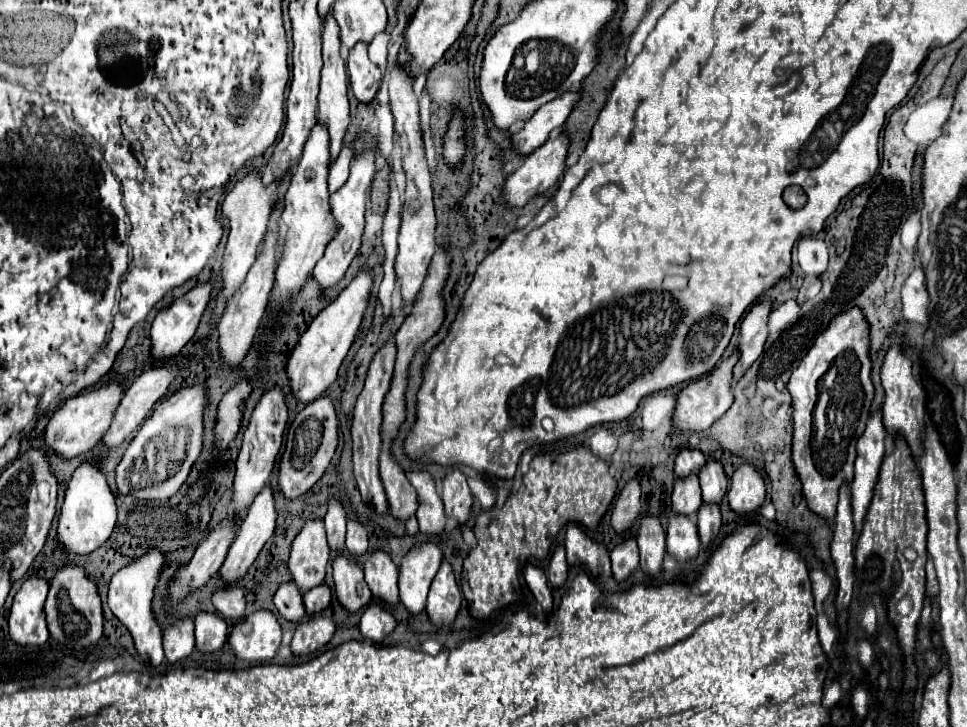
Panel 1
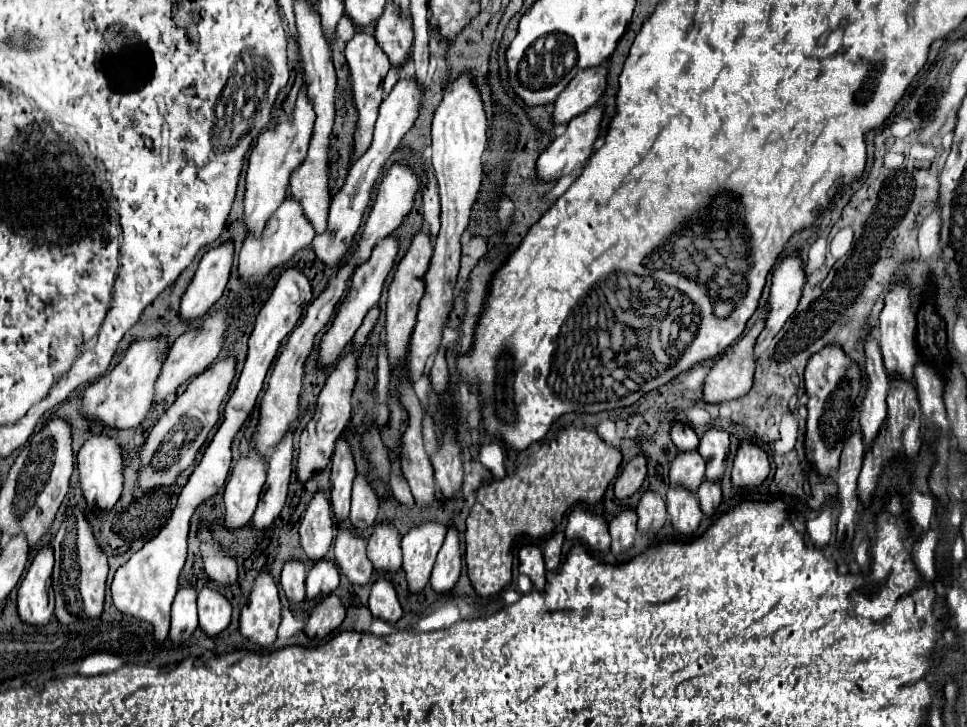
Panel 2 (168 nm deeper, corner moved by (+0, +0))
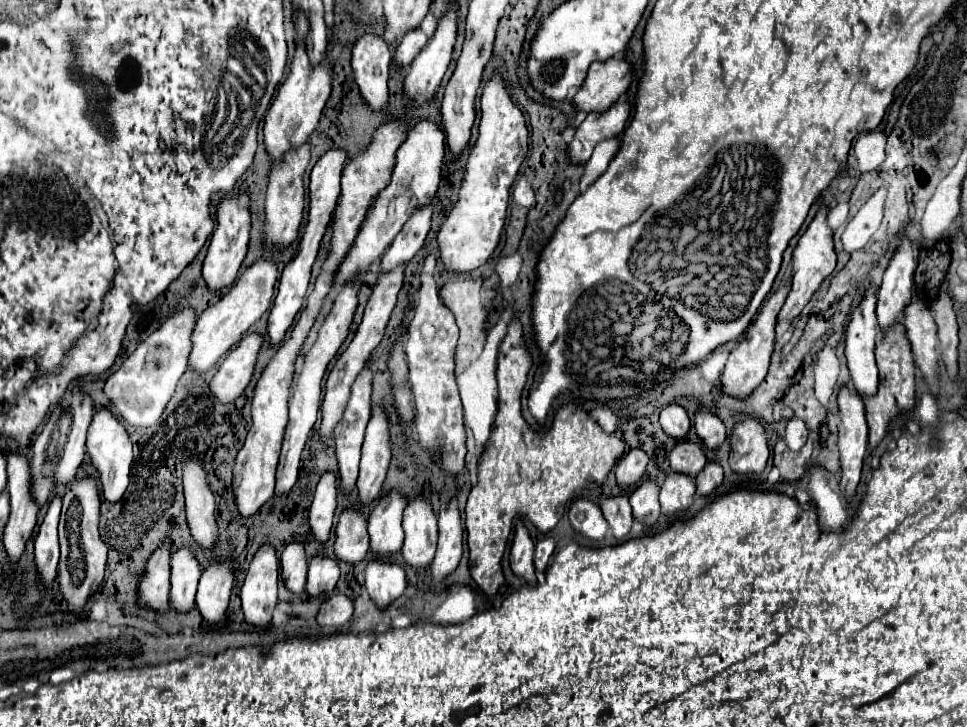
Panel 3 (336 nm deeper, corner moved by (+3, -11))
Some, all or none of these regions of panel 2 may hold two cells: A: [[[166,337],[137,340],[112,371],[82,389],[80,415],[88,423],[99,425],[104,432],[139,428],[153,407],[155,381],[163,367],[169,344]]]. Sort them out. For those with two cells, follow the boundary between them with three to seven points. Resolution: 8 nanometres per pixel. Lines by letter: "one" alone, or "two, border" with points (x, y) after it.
A: one

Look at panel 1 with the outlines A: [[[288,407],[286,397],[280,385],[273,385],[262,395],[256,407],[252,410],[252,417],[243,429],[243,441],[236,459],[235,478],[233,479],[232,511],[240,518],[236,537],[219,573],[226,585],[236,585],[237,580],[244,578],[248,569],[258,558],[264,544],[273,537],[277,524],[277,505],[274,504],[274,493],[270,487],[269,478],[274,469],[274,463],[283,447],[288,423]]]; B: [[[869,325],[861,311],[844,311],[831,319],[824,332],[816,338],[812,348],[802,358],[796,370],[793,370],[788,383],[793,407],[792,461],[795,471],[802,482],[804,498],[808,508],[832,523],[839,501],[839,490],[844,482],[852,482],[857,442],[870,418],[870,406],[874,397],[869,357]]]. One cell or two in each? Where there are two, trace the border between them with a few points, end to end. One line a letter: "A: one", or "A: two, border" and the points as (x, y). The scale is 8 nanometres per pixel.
A: two, border (267, 484), (255, 495), (240, 519)
B: one

